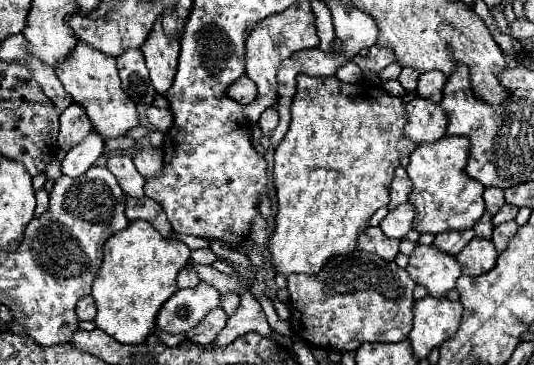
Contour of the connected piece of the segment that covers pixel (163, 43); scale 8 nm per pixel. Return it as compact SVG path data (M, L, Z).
M161 17L153 25L153 31L149 33L145 45L141 45L141 51L145 55L153 87L157 89L157 93L167 93L177 73L179 41L173 41L173 37L163 31Z

